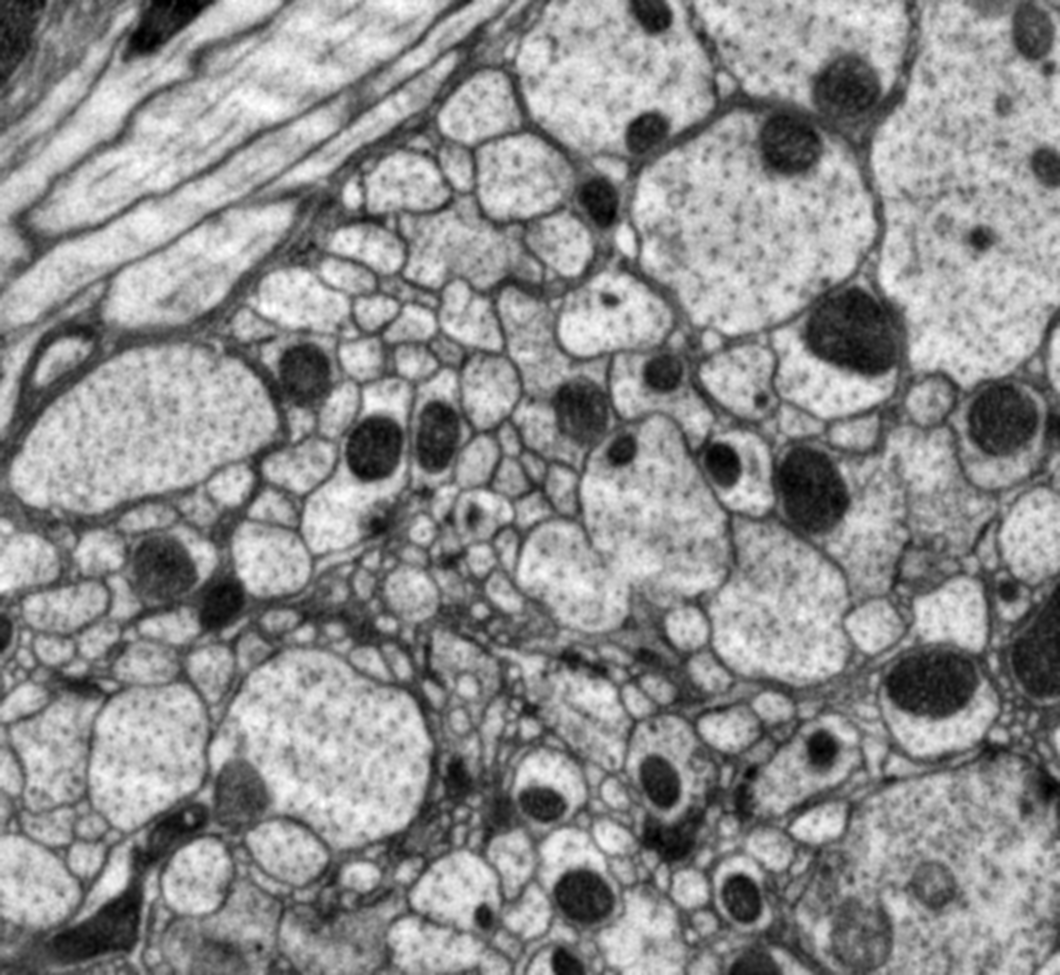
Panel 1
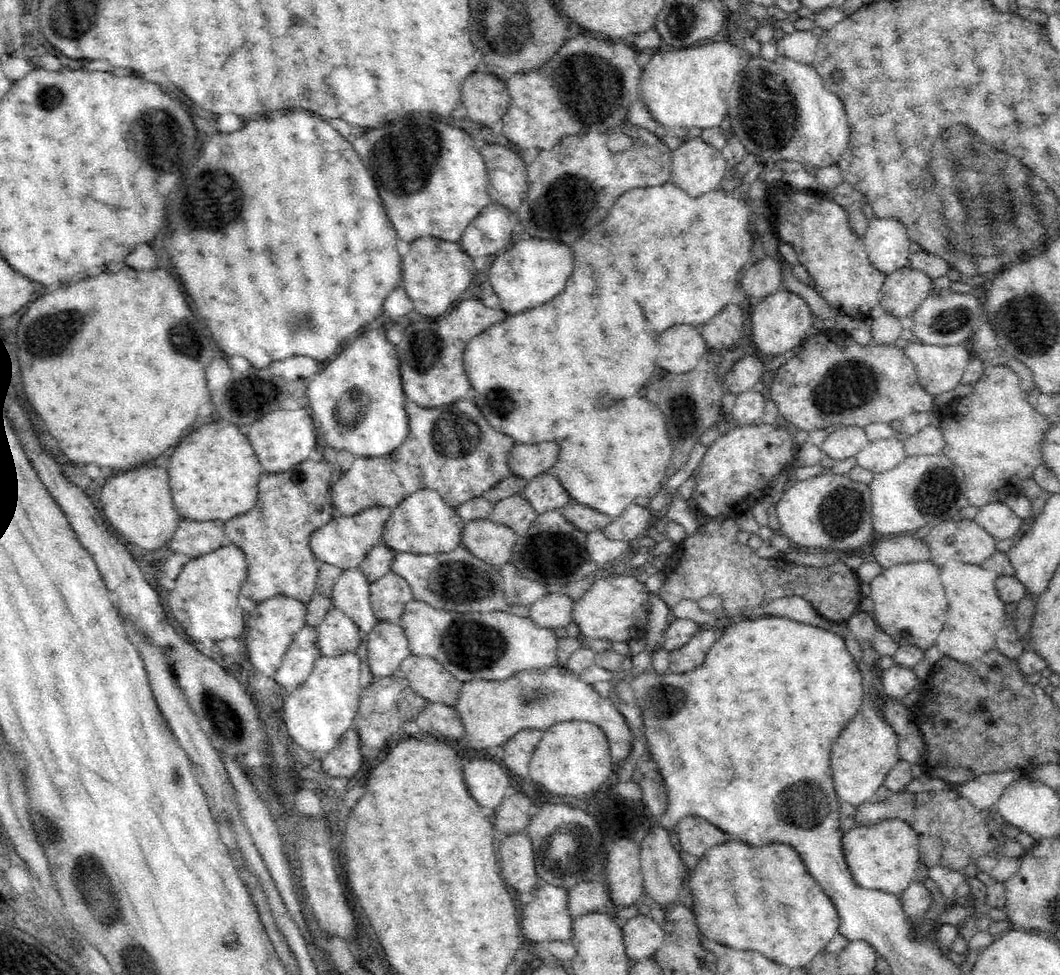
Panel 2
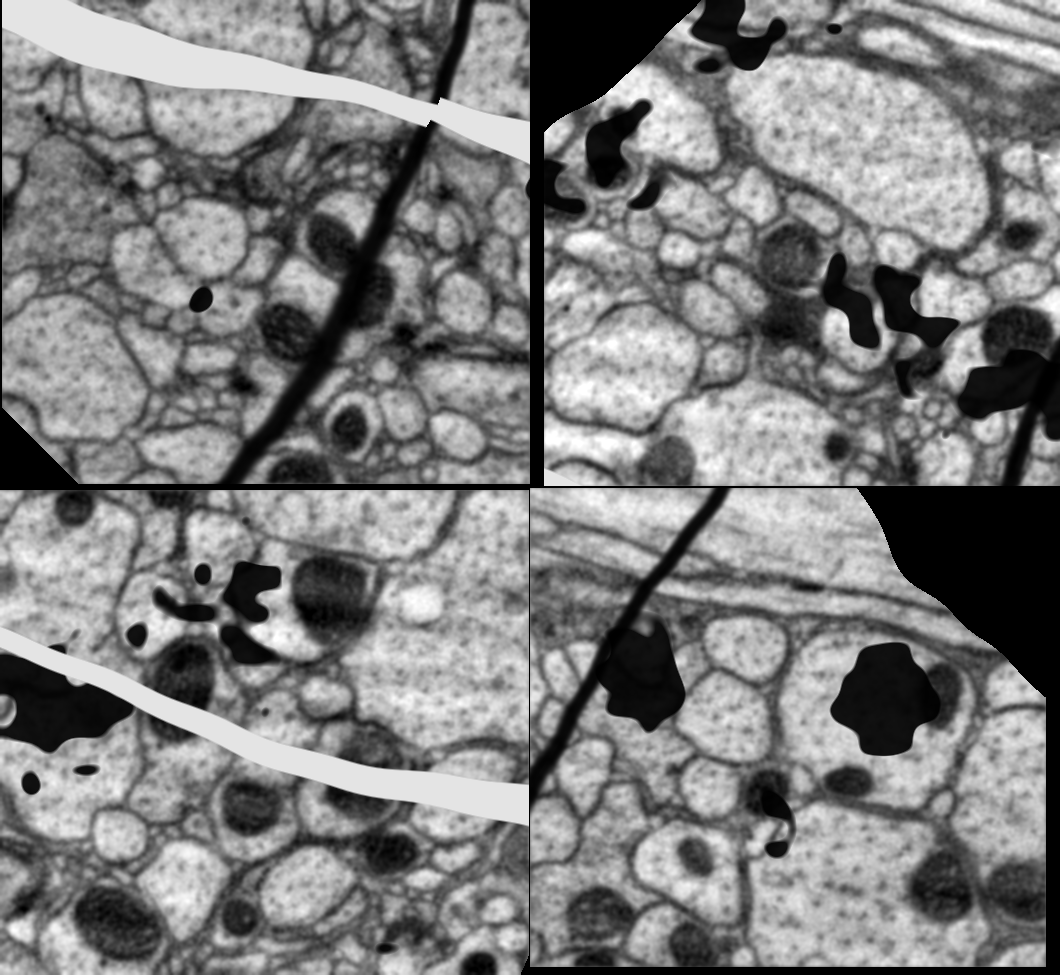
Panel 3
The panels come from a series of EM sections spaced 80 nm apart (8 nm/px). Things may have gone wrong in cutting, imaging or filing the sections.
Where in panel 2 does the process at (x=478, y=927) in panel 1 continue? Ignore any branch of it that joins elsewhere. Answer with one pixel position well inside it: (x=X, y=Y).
(x=910, y=603)

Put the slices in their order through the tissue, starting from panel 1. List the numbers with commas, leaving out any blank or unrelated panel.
1, 3, 2

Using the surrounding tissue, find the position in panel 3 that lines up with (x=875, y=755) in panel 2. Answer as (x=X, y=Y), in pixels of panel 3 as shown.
(x=107, y=109)

